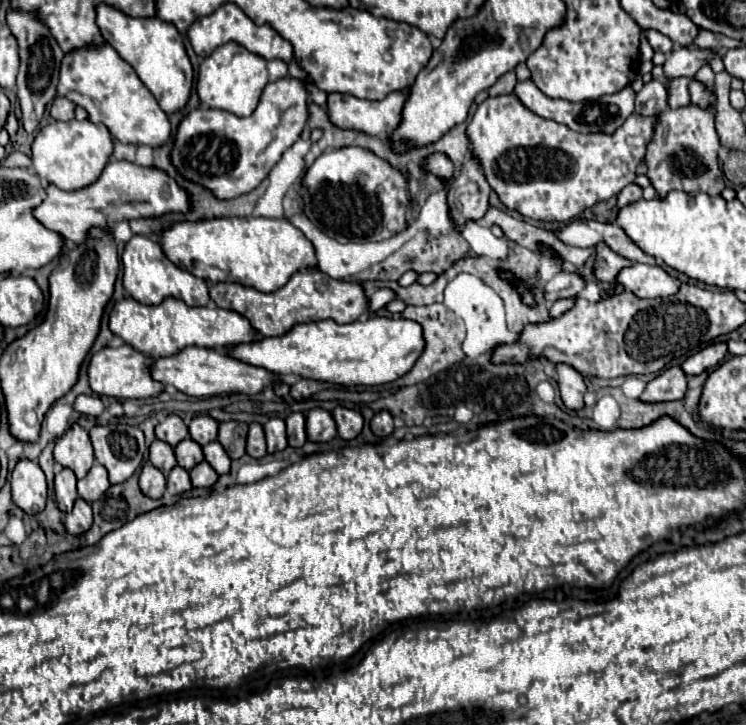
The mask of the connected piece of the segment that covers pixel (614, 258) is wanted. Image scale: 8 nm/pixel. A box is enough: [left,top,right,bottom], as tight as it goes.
[594,243,630,281]

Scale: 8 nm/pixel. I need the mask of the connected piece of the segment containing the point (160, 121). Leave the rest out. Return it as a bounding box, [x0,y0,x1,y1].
[58,43,172,147]

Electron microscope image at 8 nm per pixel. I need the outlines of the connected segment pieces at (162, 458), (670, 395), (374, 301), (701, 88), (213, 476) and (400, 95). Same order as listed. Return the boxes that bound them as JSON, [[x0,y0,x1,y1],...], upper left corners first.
[[150,439,176,475],[640,367,688,403],[370,289,396,313],[690,79,716,111],[190,461,218,487],[328,91,410,135]]

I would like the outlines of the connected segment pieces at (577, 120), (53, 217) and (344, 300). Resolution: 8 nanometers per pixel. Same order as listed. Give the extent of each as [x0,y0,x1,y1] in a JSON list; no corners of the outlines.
[[514,81,634,135],[34,161,190,243],[210,269,368,335]]

